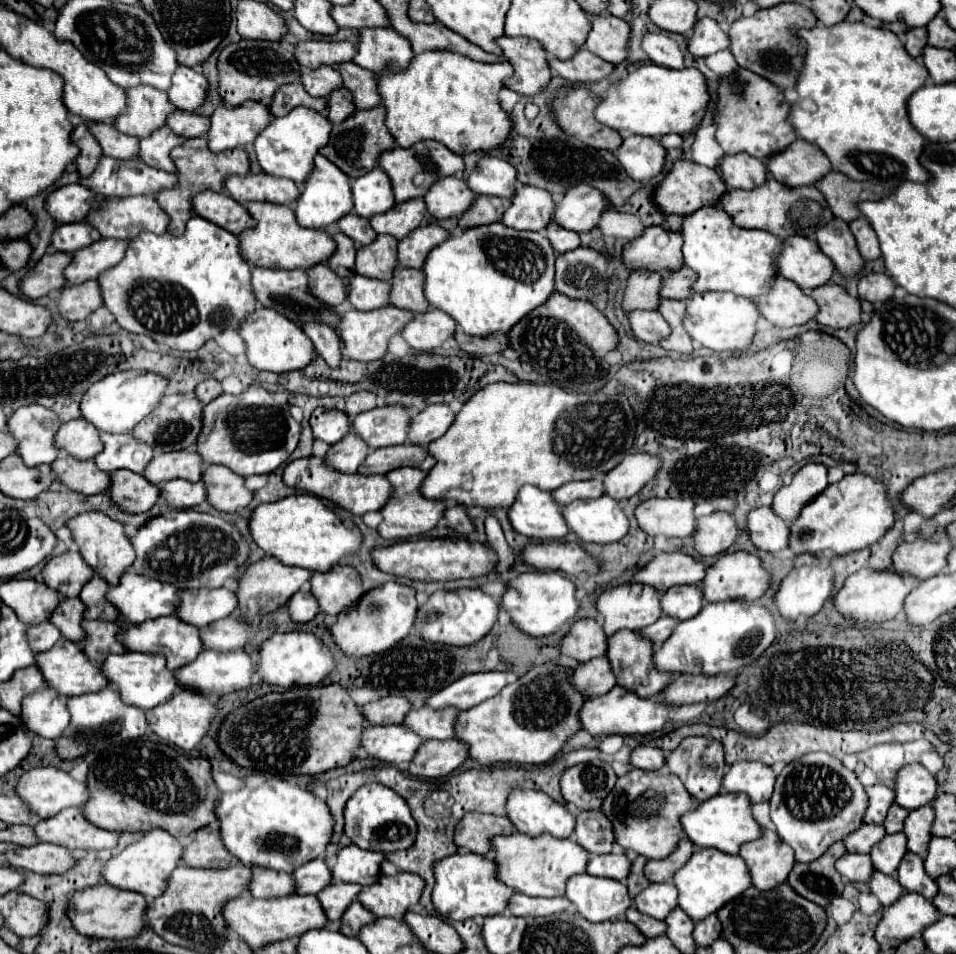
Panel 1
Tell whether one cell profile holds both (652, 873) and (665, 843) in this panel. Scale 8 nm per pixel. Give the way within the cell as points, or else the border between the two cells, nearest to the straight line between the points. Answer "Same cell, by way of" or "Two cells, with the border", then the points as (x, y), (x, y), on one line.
Two cells, with the border (647, 860), (660, 860), (669, 857), (677, 849), (677, 844), (679, 844), (681, 838), (684, 835)

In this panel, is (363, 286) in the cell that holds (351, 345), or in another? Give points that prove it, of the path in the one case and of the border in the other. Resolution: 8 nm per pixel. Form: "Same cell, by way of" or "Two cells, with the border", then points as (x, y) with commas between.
Two cells, with the border (352, 308), (360, 311), (371, 311), (374, 309), (381, 309), (382, 307), (390, 306), (391, 304)

